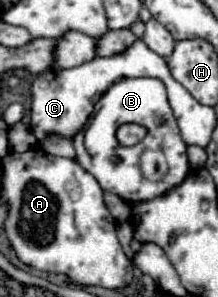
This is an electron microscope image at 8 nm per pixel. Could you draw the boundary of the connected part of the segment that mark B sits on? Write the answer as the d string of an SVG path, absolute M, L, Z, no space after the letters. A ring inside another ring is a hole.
M122 78L122 80L114 82L102 94L102 98L96 102L96 108L98 110L96 110L94 118L88 118L84 130L74 134L72 142L76 148L76 162L98 180L98 184L104 192L112 192L112 194L120 196L124 202L136 204L136 202L154 200L184 180L184 176L188 174L186 144L180 138L180 128L176 126L176 118L172 114L172 108L168 106L166 90L160 80ZM126 122L134 122L134 124L140 124L146 128L144 140L130 148L124 148L116 142L116 128ZM146 148L162 150L168 160L168 174L158 182L146 180L142 176L142 170L136 170L140 154Z

